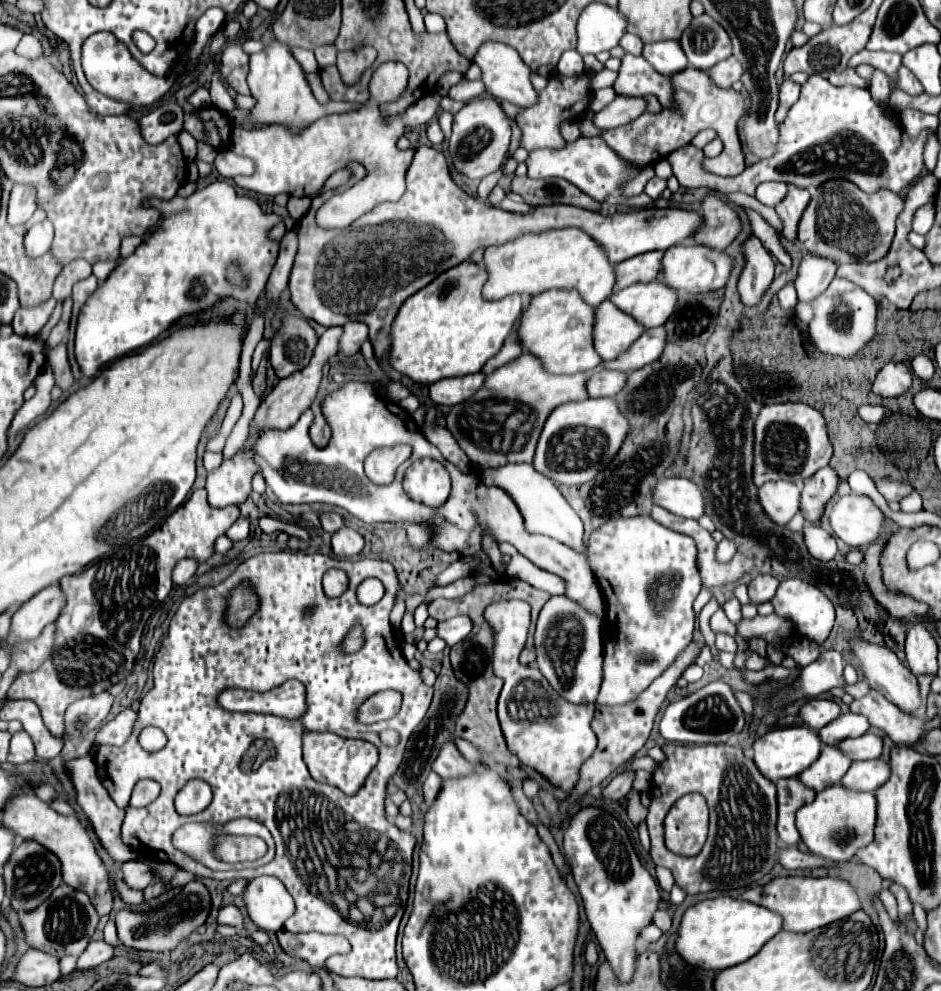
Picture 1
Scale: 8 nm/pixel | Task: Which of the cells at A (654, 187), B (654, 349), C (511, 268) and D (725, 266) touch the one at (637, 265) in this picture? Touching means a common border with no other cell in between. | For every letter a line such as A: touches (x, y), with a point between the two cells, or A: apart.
A: apart
B: apart
C: touches (615, 279)
D: touches (661, 264)

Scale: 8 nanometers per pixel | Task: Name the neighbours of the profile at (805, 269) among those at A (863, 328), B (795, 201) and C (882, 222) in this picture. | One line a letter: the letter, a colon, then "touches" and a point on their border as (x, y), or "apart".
A: touches (815, 298)
B: apart
C: touches (822, 256)

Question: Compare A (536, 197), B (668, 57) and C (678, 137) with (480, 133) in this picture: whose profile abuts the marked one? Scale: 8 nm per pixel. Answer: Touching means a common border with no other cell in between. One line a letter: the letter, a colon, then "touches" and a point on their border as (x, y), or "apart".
A: apart
B: apart
C: apart

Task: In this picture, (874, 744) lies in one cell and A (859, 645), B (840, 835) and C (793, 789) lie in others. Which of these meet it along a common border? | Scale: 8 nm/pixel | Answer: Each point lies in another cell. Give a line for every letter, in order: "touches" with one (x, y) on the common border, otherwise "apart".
A: apart
B: apart
C: apart

